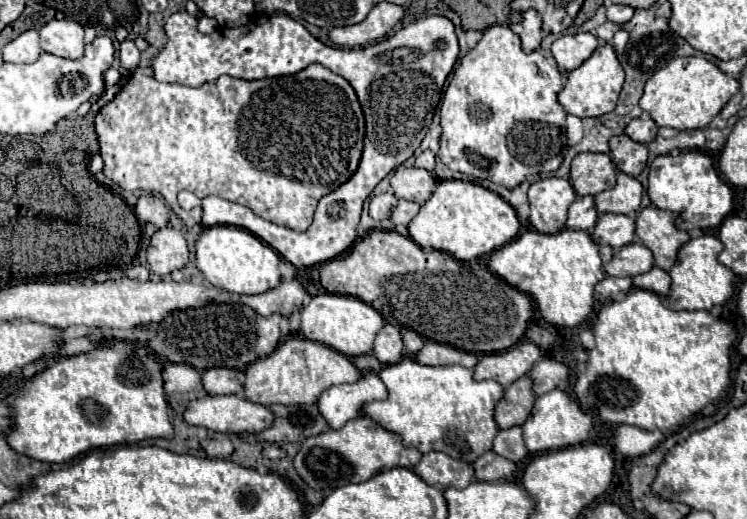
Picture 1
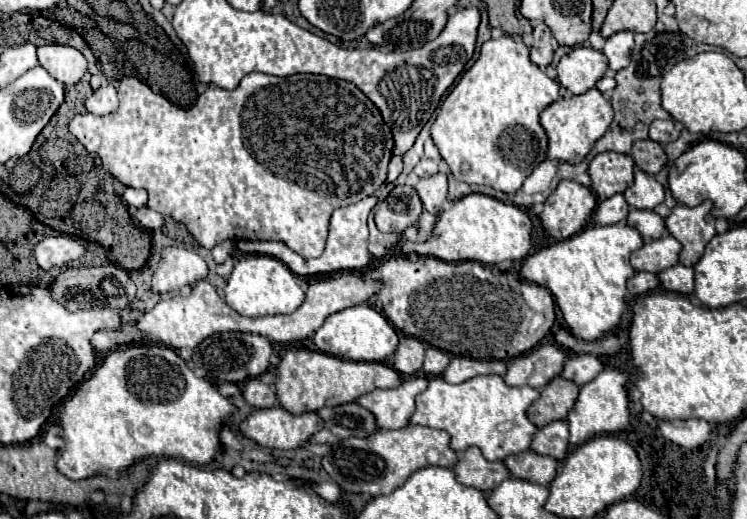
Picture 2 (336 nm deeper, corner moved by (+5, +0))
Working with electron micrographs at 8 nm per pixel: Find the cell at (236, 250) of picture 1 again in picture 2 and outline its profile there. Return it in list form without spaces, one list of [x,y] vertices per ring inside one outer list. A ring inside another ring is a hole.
[[[241,255],[225,287],[225,299],[231,309],[243,317],[265,317],[265,315],[289,315],[299,309],[305,301],[303,289],[297,285],[295,275],[287,265],[265,255]]]

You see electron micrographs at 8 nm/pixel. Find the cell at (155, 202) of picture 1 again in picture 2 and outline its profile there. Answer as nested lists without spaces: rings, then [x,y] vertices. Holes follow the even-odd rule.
[[[149,207],[137,209],[137,221],[149,231],[159,231],[163,227],[163,215],[159,215],[157,211],[153,211]]]

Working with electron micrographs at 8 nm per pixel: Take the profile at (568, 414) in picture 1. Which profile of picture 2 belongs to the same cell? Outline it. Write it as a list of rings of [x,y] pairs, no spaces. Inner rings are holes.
[[[607,367],[593,381],[589,381],[587,385],[581,387],[579,399],[573,407],[573,411],[567,415],[571,445],[581,445],[583,441],[587,441],[599,433],[615,433],[615,431],[623,431],[631,425],[627,381],[629,381],[629,375],[625,371]]]

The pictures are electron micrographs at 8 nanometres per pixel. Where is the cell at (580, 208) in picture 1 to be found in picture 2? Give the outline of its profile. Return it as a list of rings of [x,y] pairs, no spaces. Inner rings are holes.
[[[613,195],[611,199],[605,199],[597,205],[593,213],[593,221],[599,225],[615,225],[625,223],[629,215],[629,203],[623,195]]]

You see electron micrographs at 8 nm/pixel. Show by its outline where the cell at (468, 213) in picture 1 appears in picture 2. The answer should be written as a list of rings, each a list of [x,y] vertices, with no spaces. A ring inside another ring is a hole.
[[[471,193],[453,203],[441,213],[435,231],[425,243],[401,243],[403,255],[429,255],[443,261],[479,261],[487,265],[497,265],[503,261],[523,261],[531,251],[531,219],[525,209],[517,205],[507,205],[489,195]]]

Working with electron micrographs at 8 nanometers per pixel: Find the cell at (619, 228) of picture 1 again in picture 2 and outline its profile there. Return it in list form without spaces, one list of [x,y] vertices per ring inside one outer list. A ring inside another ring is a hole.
[[[631,209],[627,217],[627,225],[635,227],[645,241],[659,239],[667,229],[665,229],[665,219],[657,215],[655,211],[643,211],[643,209]]]

